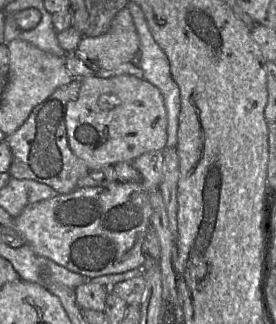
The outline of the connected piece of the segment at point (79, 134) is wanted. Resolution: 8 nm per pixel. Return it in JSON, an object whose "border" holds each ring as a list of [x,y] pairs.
{"border":[[[118,75],[107,78],[97,76],[72,77],[80,78],[81,87],[78,98],[70,101],[67,105],[65,125],[67,130],[67,139],[72,152],[81,159],[89,170],[99,168],[104,165],[115,165],[118,162],[132,162],[138,156],[150,151],[162,151],[166,147],[167,142],[167,111],[164,98],[160,90],[145,79],[139,79],[132,75]]]}

